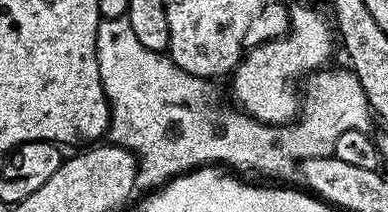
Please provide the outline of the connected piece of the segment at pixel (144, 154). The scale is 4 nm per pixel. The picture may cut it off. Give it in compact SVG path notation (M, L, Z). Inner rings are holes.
M124 18L102 20L96 34L96 46L104 94L110 99L108 136L118 147L126 148L137 157L138 177L134 186L138 190L161 189L174 177L203 166L229 166L231 169L239 168L234 169L239 173L259 172L262 176L274 176L293 164L294 167L301 165L308 158L331 155L340 134L345 134L349 128L367 127L366 98L362 95L360 82L346 66L327 66L311 72L304 81L304 107L300 115L291 123L276 125L260 122L255 116L250 116L229 103L221 104L209 79L188 74L180 70L180 66L176 66L169 55L148 50L148 46L143 46L137 40L132 26Z

